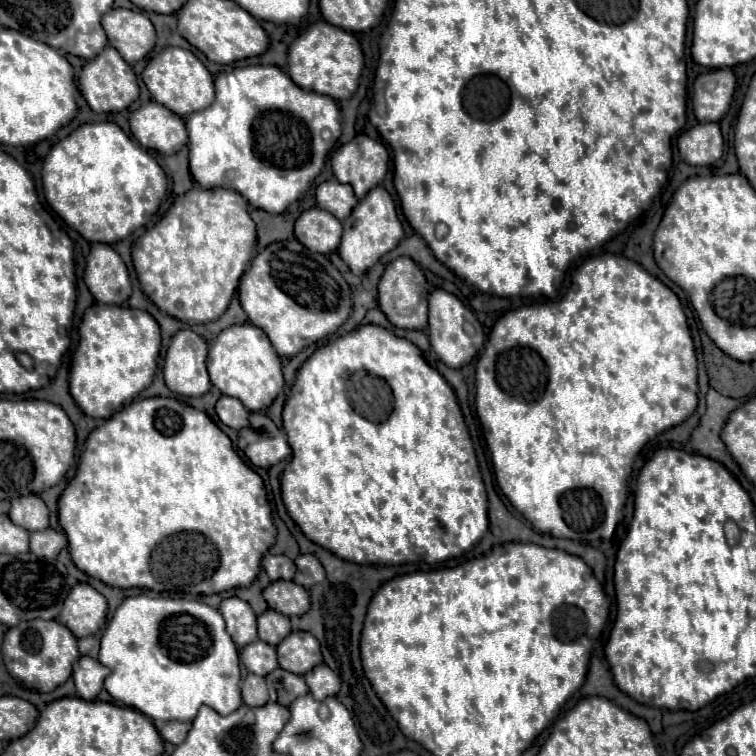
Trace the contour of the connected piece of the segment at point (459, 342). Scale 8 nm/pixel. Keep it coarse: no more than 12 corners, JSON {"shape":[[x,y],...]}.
{"shape":[[429,292],[427,334],[449,368],[483,349],[484,327],[461,300]]}

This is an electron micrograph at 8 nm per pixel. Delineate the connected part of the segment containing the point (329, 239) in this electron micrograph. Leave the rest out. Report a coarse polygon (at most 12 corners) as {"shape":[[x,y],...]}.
{"shape":[[321,208],[305,210],[295,238],[311,252],[335,252],[341,222]]}

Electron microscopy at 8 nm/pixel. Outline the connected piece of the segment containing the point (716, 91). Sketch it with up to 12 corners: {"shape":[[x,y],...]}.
{"shape":[[729,68],[693,84],[699,122],[725,118],[735,92]]}

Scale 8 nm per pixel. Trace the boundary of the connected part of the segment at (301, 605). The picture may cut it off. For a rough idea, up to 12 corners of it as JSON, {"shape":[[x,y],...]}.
{"shape":[[277,580],[263,590],[271,610],[303,616],[309,592],[295,582]]}

